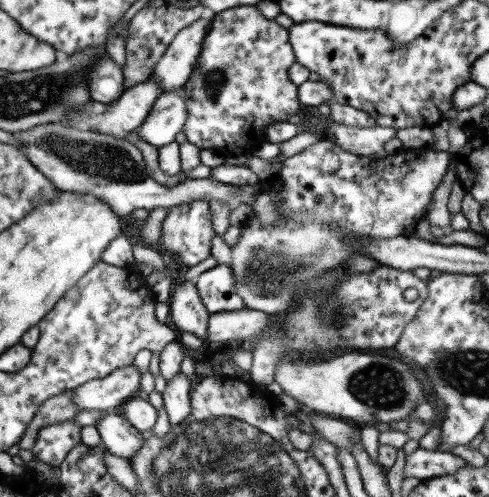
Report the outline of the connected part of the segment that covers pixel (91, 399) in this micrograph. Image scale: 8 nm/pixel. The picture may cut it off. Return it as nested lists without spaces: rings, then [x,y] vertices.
[[[133,363],[74,389],[72,400],[82,410],[116,411],[139,391],[140,370]]]

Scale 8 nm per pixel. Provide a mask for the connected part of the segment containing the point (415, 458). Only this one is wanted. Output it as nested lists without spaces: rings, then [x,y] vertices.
[[[418,447],[416,451],[406,456],[404,465],[405,478],[426,480],[434,477],[454,474],[467,466],[467,462],[459,456],[446,451],[424,450]]]

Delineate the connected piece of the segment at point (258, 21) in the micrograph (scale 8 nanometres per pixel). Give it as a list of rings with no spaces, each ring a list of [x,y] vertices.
[[[256,5],[232,7],[211,16],[213,19],[205,34],[198,62],[183,86],[187,98],[183,132],[187,141],[198,148],[232,153],[244,146],[250,138],[262,137],[268,125],[300,113],[302,104],[297,95],[297,84],[290,80],[287,71],[296,57],[287,28],[278,25],[274,19],[267,19]]]

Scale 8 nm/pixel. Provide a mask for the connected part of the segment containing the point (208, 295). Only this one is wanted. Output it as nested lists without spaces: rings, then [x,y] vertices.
[[[217,264],[214,268],[202,272],[195,280],[195,286],[210,315],[246,308],[244,301],[236,293],[234,273],[229,265]]]

